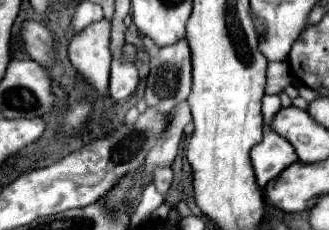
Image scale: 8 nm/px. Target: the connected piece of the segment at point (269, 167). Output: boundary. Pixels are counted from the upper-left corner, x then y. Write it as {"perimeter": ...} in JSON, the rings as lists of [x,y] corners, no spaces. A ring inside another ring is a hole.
{"perimeter":[[[265,130],[263,140],[251,150],[251,164],[257,170],[257,186],[263,188],[269,180],[279,176],[283,168],[293,164],[297,154],[289,142],[285,142],[279,134]]]}

